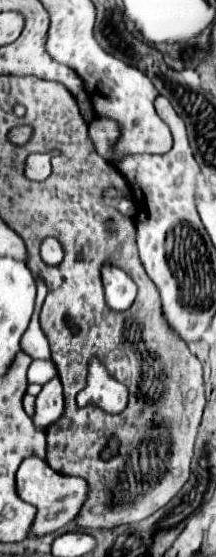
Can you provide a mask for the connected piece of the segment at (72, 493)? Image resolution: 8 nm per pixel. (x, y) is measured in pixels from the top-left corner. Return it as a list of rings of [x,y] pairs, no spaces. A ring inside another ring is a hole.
[[[31,454],[21,462],[21,466],[17,470],[17,492],[19,492],[21,500],[25,500],[37,508],[29,536],[45,536],[45,534],[51,534],[51,532],[63,528],[77,516],[77,512],[87,496],[87,482],[79,480],[79,478],[57,474],[55,470],[51,470],[45,464],[45,460]]]

